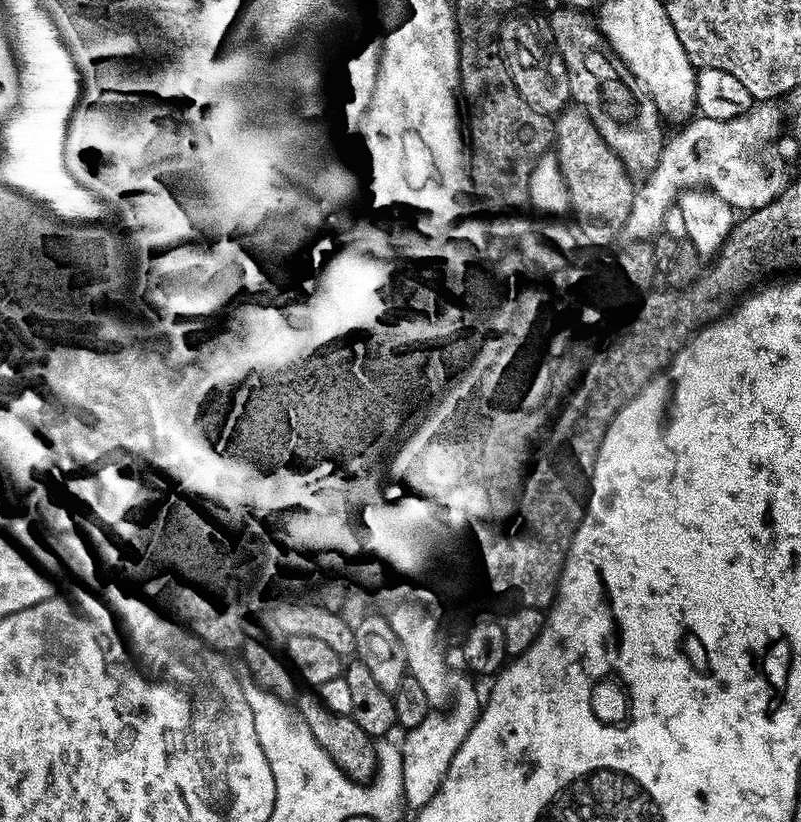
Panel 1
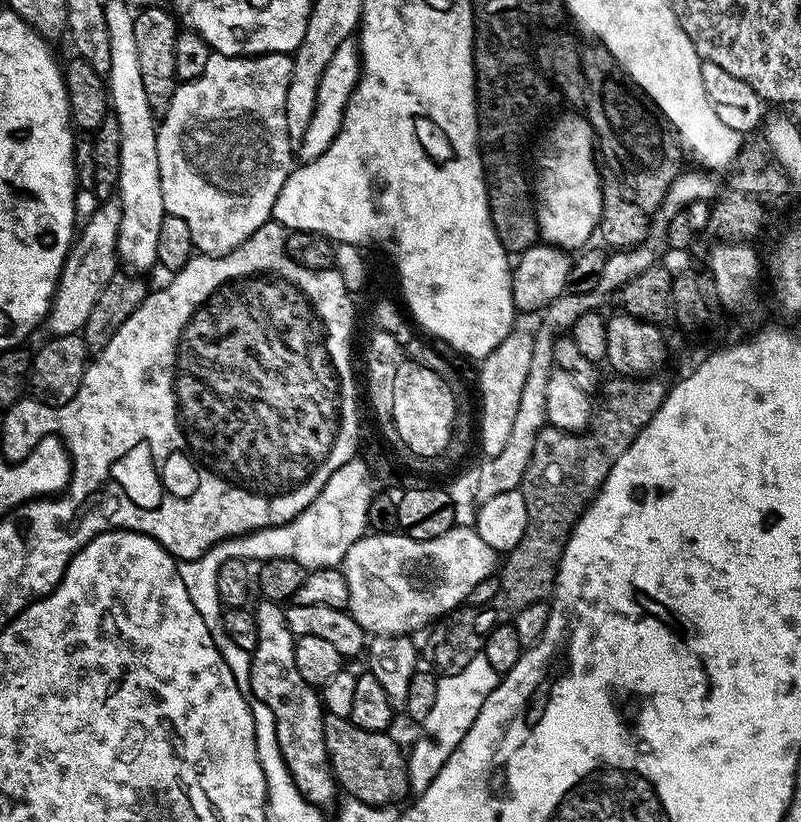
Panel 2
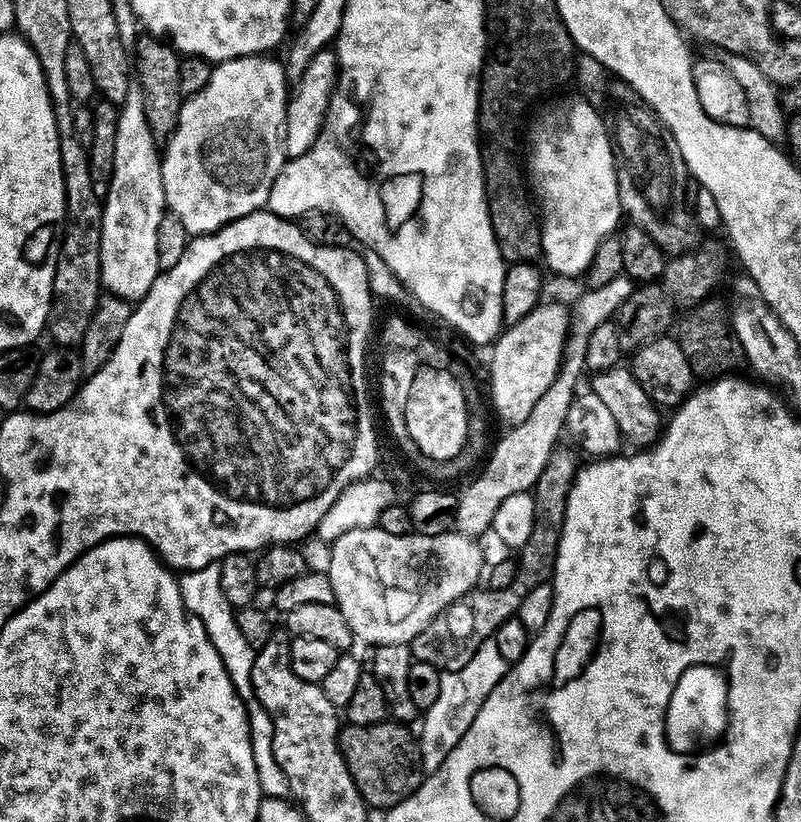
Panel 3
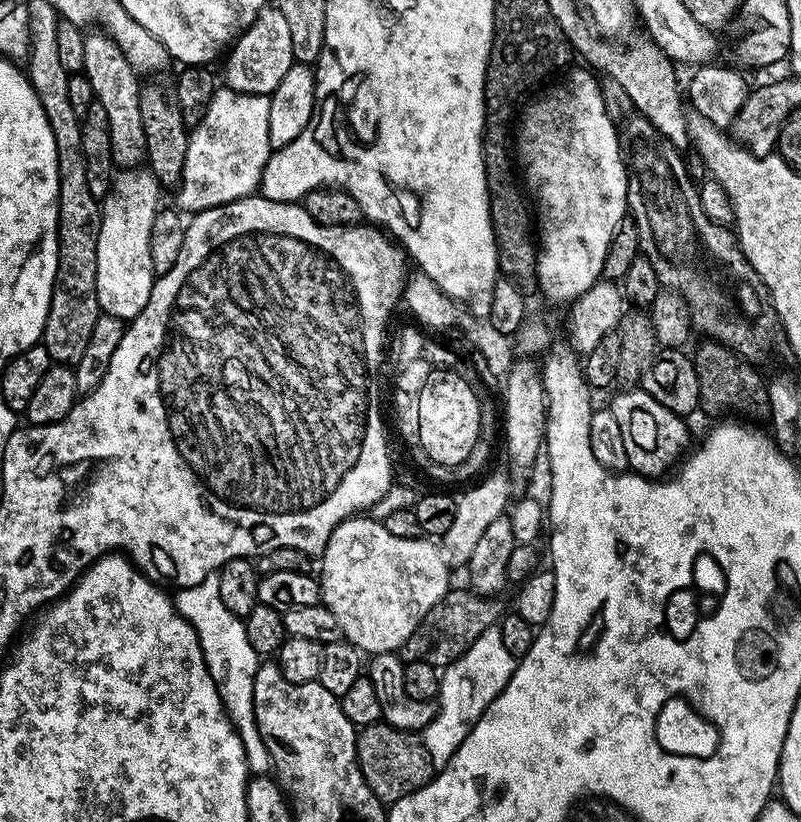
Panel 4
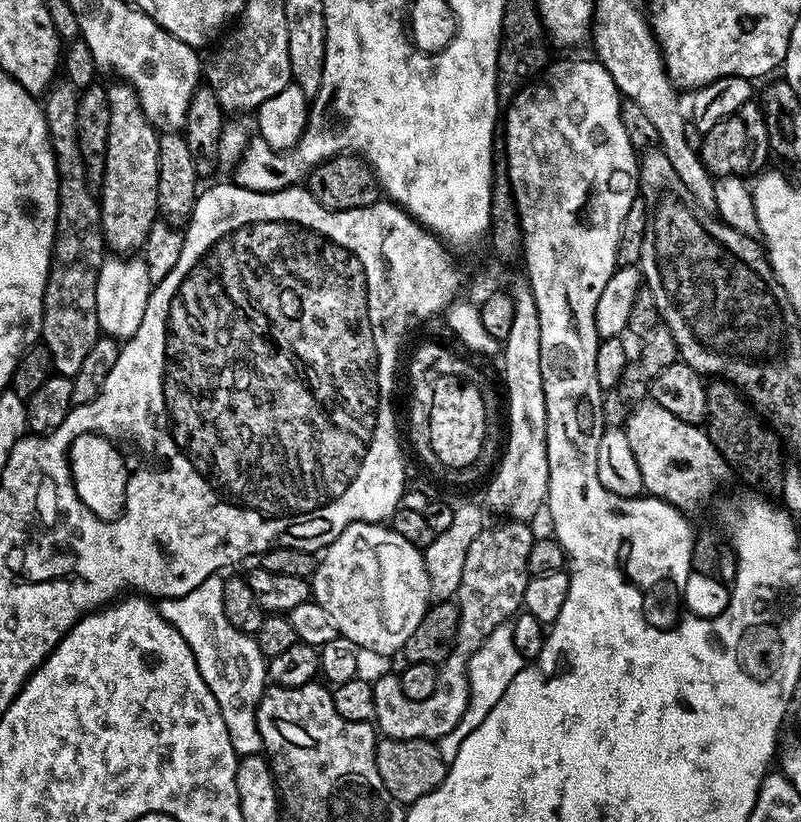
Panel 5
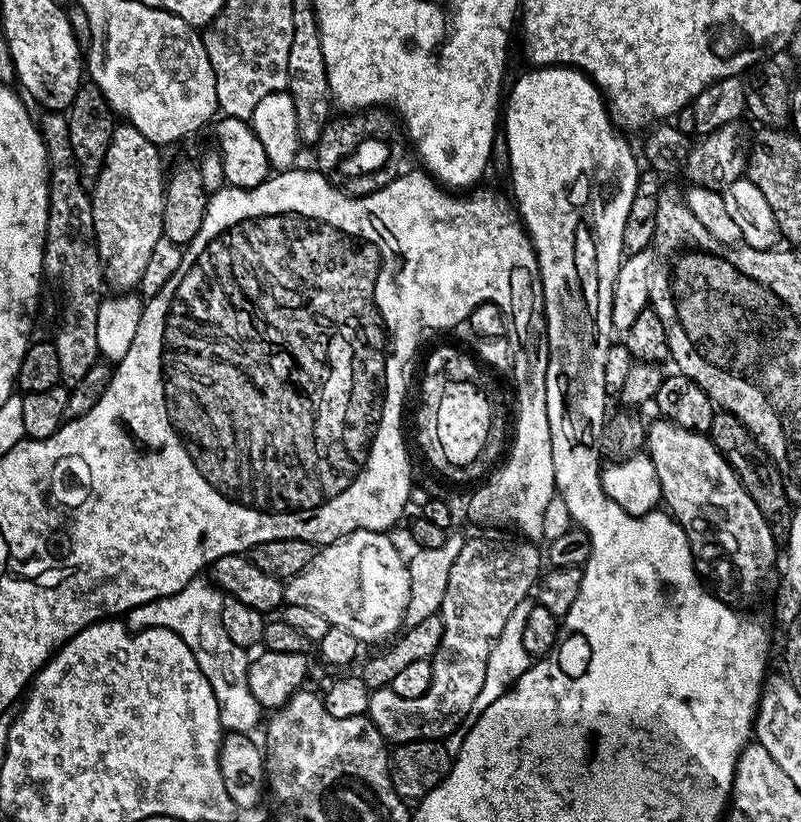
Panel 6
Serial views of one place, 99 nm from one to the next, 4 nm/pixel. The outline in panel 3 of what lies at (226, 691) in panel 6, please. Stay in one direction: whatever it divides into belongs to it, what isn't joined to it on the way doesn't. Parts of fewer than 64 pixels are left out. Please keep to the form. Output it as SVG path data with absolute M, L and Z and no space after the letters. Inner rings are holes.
M219 563L199 568L193 572L185 572L179 577L179 582L182 602L187 606L188 611L198 618L198 622L202 622L214 650L218 650L218 654L222 658L222 666L226 666L226 674L230 674L230 682L234 682L237 694L244 702L244 709L248 711L254 766L258 770L261 793L264 796L287 797L289 795L288 779L282 774L272 749L272 719L267 710L257 702L252 689L252 667L256 653L250 646L250 642L246 642L246 638L242 638L242 633L238 630L236 613L230 606L230 602L226 602L226 594L222 594Z

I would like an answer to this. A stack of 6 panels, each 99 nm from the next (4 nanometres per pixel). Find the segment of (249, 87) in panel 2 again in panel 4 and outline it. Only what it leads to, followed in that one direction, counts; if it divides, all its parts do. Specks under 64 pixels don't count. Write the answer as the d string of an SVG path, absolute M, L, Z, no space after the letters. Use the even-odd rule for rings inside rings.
M220 86L200 118L200 125L191 129L188 138L184 171L178 181L180 193L176 196L179 207L193 214L253 195L259 189L264 167L274 151L268 137L268 96L250 96L247 92Z

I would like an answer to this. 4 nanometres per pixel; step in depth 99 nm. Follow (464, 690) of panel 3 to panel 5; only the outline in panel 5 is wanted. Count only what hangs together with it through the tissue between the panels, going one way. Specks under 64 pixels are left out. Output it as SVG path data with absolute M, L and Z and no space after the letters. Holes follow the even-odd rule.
M511 623L499 624L470 658L468 663L468 705L458 726L454 726L454 730L450 730L450 734L441 736L438 741L438 747L445 757L455 756L461 742L484 721L486 714L490 714L490 710L494 710L494 706L498 706L498 698L502 698L502 694L506 694L506 686L510 686L510 682L514 682L516 675L525 666L524 656L518 654L518 650L514 646Z

